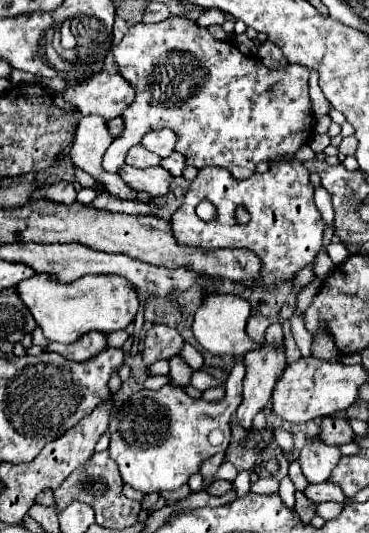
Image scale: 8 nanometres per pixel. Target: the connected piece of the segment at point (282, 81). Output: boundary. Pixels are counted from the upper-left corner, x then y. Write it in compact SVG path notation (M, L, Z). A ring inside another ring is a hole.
M184 16L168 18L158 24L136 24L132 26L122 42L114 48L114 60L120 66L120 74L136 90L136 100L124 110L124 130L110 144L104 154L106 172L118 172L125 163L126 152L142 140L144 132L154 128L172 128L178 136L174 146L186 158L186 166L222 166L234 174L238 180L246 180L256 172L262 160L274 158L278 154L294 154L310 136L310 124L314 114L308 96L308 76L310 70L298 64L290 64L282 70L268 70L258 64L258 58L244 56L232 40L216 40L206 28L198 28L192 20Z

